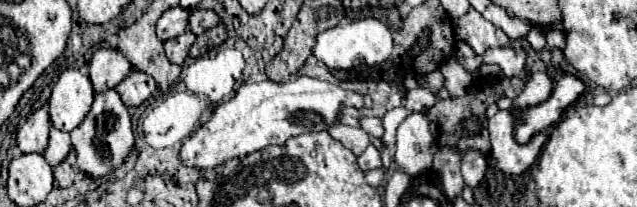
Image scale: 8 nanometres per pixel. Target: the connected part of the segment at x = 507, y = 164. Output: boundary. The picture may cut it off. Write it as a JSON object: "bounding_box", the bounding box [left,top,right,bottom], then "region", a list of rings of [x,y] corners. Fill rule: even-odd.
{"bounding_box":[488,111,546,175],"region":[[[498,111],[490,121],[488,121],[488,131],[490,131],[490,161],[496,169],[510,173],[510,175],[520,175],[524,173],[540,155],[542,145],[546,143],[546,135],[534,135],[526,145],[520,145],[514,139],[514,129],[516,129],[516,113],[514,111]]]}

